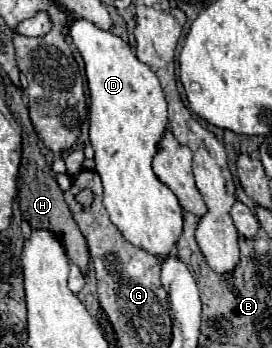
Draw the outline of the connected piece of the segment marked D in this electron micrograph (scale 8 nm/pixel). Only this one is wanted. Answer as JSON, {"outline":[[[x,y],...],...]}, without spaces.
{"outline":[[[78,19],[70,27],[72,41],[80,51],[84,65],[86,65],[86,79],[90,89],[90,143],[94,147],[94,161],[96,173],[102,179],[104,187],[104,207],[110,215],[110,221],[120,229],[124,239],[134,247],[140,247],[160,259],[166,259],[174,245],[178,243],[182,229],[184,229],[184,211],[176,199],[176,195],[156,179],[152,171],[152,159],[160,149],[160,139],[168,127],[168,113],[166,113],[166,99],[160,87],[156,73],[136,59],[130,51],[128,43],[116,37],[110,31],[102,31],[90,21]]]}

